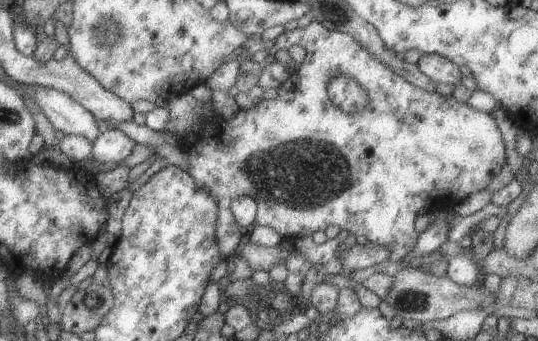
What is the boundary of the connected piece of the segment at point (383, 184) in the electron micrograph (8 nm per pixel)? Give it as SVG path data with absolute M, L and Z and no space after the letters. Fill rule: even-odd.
M312 22L308 24L306 28L294 28L290 30L290 34L286 36L276 36L276 48L274 50L282 50L284 46L288 44L296 44L296 46L302 46L306 50L306 56L304 56L304 62L298 66L296 70L296 84L294 84L294 98L290 102L282 102L278 98L274 100L258 100L252 108L240 108L232 118L220 118L216 116L214 108L212 108L212 100L196 100L192 98L190 94L172 94L166 98L166 108L168 108L168 124L166 128L162 130L164 134L170 134L174 136L174 142L184 142L184 144L190 144L190 150L186 152L186 174L194 180L194 184L198 188L202 188L216 204L224 198L228 198L230 202L236 200L236 198L242 198L242 196L248 196L256 202L258 210L256 210L256 220L254 220L254 226L264 226L264 228L270 228L272 232L276 232L282 240L288 240L288 242L298 242L302 240L304 236L310 238L314 236L316 232L324 232L326 228L330 226L336 226L340 228L340 232L348 232L348 236L352 234L354 238L358 236L364 236L366 242L370 244L378 244L378 246L384 246L390 250L390 262L398 262L402 256L406 256L410 252L410 248L416 244L416 240L420 238L412 226L416 222L416 218L424 212L428 212L430 206L446 206L450 208L452 204L460 204L464 198L472 198L472 196L478 196L480 190L486 188L486 184L492 182L492 178L500 172L502 164L506 162L506 146L504 146L504 140L502 140L502 134L494 122L494 116L492 114L484 114L484 112L476 112L472 110L468 104L464 102L456 102L452 96L440 96L440 94L428 94L420 88L414 88L412 84L408 84L406 80L402 80L400 76L392 74L390 70L386 70L374 56L370 56L360 44L358 40L354 40L352 36L348 34L340 34L340 32L328 32L324 28L324 24L320 22ZM332 78L350 78L350 82L354 82L364 94L366 94L366 106L358 112L344 112L340 110L338 106L334 106L328 98L328 84L332 84L330 80Z

